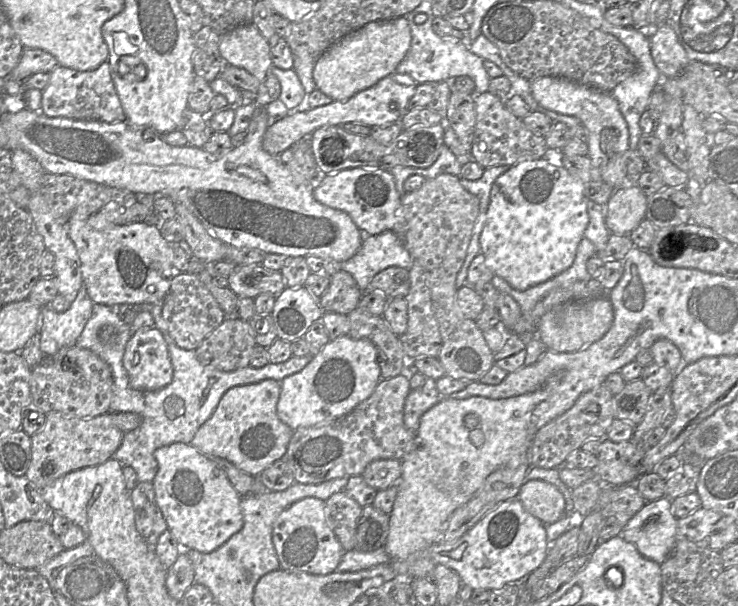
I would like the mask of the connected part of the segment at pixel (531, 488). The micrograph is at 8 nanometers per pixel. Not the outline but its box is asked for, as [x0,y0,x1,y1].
[517,480,566,525]

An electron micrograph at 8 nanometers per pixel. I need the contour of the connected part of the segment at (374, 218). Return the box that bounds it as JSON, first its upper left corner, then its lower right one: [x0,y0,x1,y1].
[313,167,407,239]

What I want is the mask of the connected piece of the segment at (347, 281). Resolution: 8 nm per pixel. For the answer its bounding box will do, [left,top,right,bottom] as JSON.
[318,269,362,315]

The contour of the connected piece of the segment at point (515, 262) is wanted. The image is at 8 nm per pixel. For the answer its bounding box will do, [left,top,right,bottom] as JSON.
[479,157,589,290]

